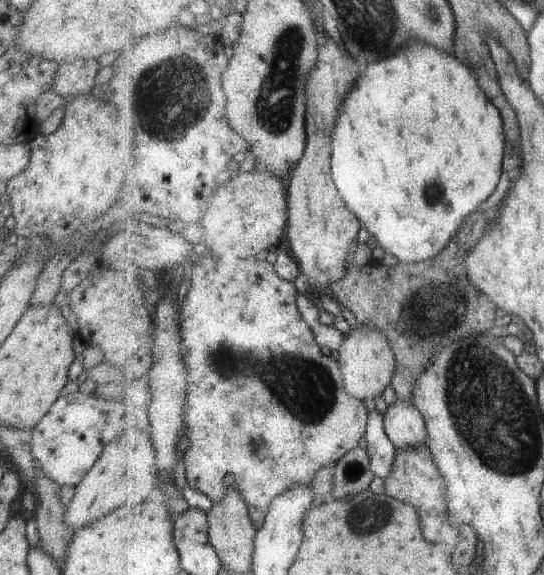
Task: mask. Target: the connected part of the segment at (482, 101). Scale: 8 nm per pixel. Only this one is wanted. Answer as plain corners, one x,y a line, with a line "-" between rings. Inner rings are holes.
413,40
413,44
407,44
397,56
379,60
377,64
371,64
371,68
365,72
365,78
359,82
359,86
353,90
353,96
345,100
345,112
341,112
341,124
337,124
337,144
333,152
333,174
337,180
337,186
341,190
341,196
345,198
347,206
355,210
355,214
367,224
367,228
377,236
377,240
383,244
387,253
395,254
399,262
420,263
421,261
435,260
455,238
459,228
463,226
465,218
473,214
485,200
489,200
503,178
503,162
507,154
507,134
503,128
503,116
499,108
489,100
485,90
479,84
480,76
467,64
463,64
457,56
449,56
435,48
433,44

